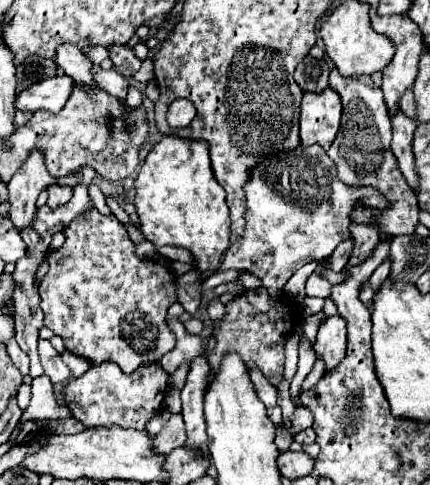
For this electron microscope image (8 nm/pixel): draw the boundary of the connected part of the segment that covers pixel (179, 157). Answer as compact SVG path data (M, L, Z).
M164 136L152 152L146 156L144 166L138 172L138 178L134 180L134 208L140 222L140 232L146 236L146 240L154 242L156 248L162 246L178 246L192 254L194 264L200 272L214 272L220 262L222 254L230 246L230 216L226 206L226 194L222 186L216 182L214 172L210 170L210 158L206 150L206 142L186 142L182 138L170 138Z

